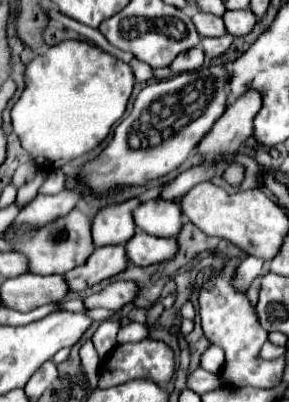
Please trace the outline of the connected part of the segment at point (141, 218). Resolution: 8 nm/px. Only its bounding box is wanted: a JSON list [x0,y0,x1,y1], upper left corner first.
[132,201,182,237]

